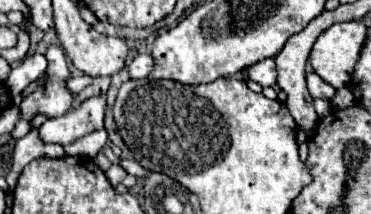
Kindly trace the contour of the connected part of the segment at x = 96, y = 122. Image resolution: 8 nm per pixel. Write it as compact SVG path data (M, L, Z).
M107 94L91 96L83 100L77 106L73 106L65 116L49 118L41 128L41 140L43 142L55 142L55 144L69 144L77 138L103 128L103 118L107 112Z

